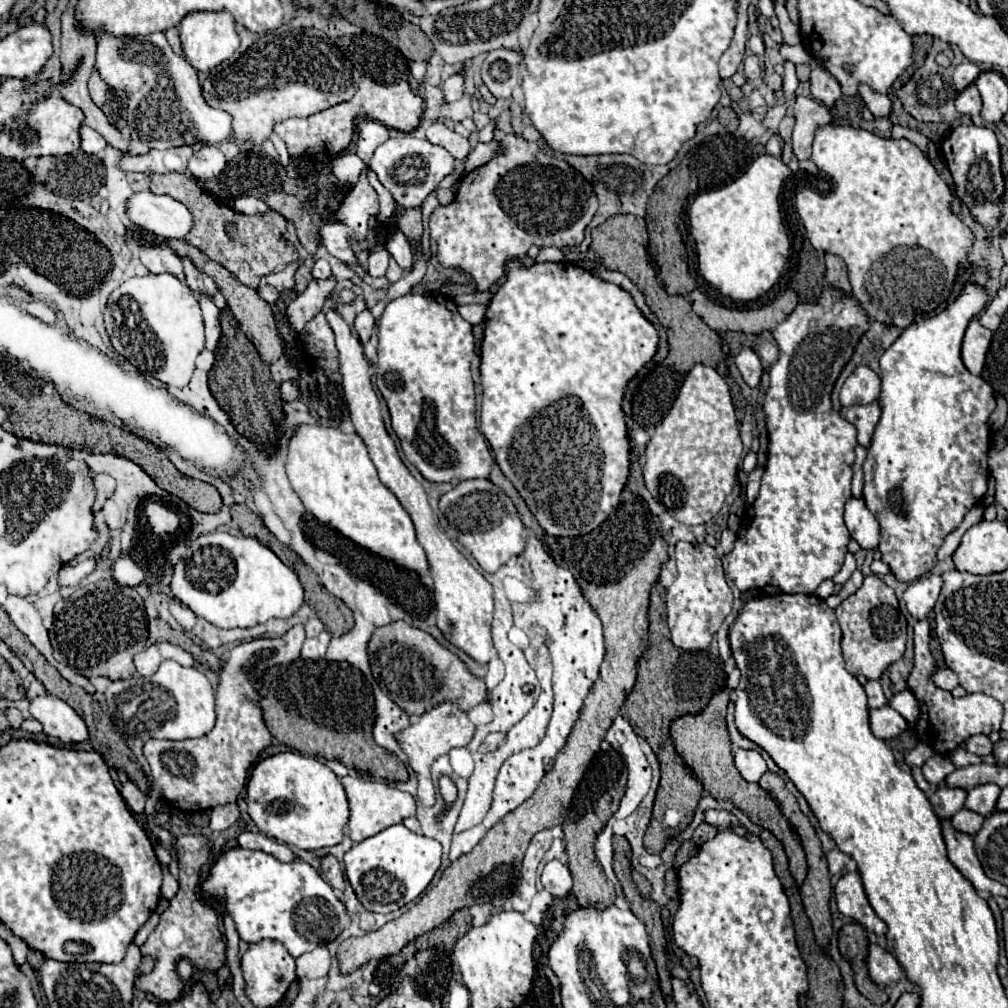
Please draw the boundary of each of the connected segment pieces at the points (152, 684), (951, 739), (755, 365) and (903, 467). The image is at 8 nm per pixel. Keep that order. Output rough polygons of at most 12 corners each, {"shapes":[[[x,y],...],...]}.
{"shapes":[[[165,660],[111,682],[111,720],[143,742],[201,738],[215,694],[197,668]],[[929,622],[915,624],[907,688],[923,744],[949,756],[969,736],[1001,728],[1003,706],[933,684]],[[753,348],[735,356],[743,380],[751,388],[761,382],[763,366]],[[969,284],[881,356],[863,464],[877,550],[933,570],[987,490],[991,386]]]}

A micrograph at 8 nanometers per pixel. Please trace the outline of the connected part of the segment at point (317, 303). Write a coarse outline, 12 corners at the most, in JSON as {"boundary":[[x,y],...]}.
{"boundary":[[335,278],[313,280],[287,306],[295,332],[311,320],[335,288]]}

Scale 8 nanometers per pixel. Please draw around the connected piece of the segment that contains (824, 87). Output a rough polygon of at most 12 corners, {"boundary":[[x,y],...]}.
{"boundary":[[811,60],[811,96],[825,106],[841,98],[841,88],[829,72]]}

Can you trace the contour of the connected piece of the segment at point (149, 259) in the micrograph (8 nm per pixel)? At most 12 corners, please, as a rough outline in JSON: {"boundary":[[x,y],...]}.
{"boundary":[[143,244],[139,258],[151,274],[185,282],[181,260],[165,244]]}

